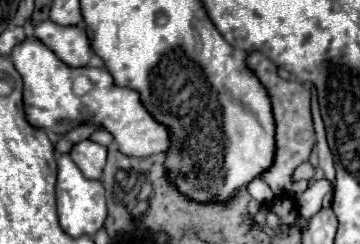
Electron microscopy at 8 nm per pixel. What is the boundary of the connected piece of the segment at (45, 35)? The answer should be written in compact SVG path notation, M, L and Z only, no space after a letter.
M44 20L36 26L34 36L42 40L70 68L86 66L92 56L90 38L82 26L60 26L52 20Z

